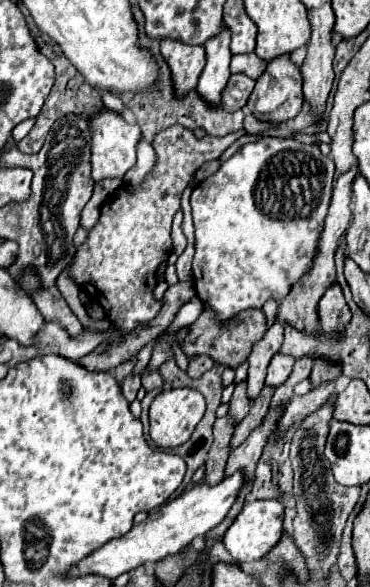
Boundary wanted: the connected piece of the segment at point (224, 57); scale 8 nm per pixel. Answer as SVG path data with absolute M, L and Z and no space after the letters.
M223 25L221 29L223 33L217 33L217 37L213 37L213 41L205 43L205 51L207 51L207 65L199 77L197 83L197 91L199 95L209 101L211 105L219 105L221 99L221 91L229 79L229 61L231 61L231 49L229 49L229 29L227 25Z

